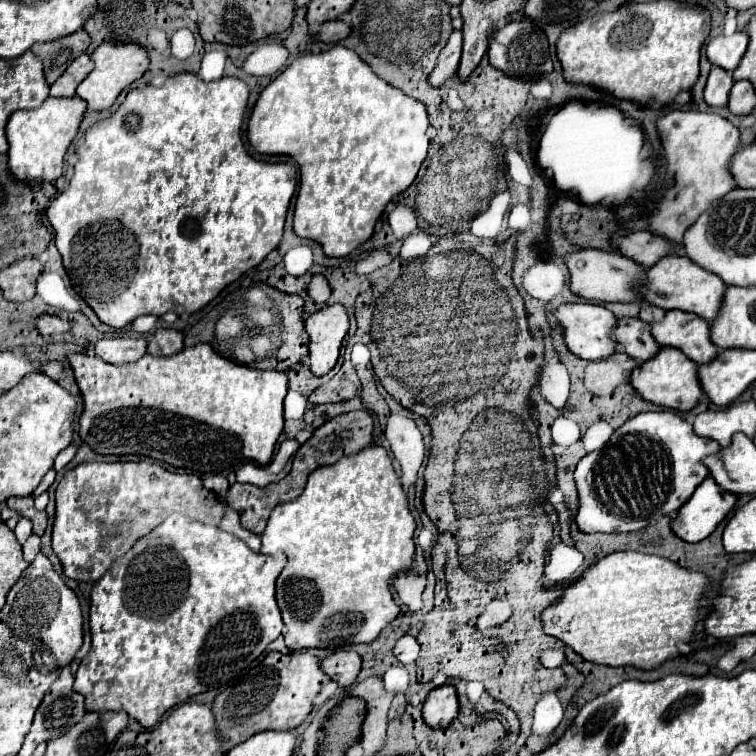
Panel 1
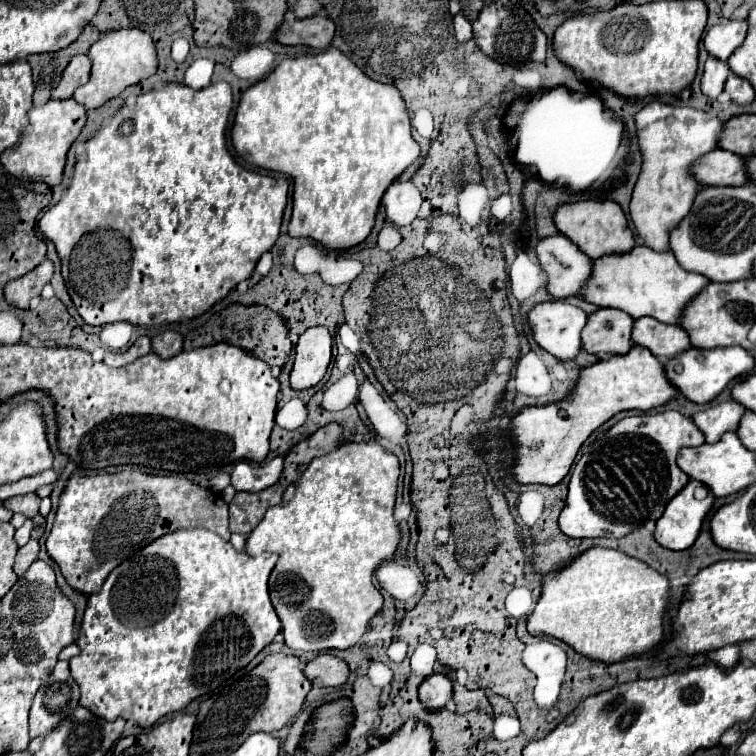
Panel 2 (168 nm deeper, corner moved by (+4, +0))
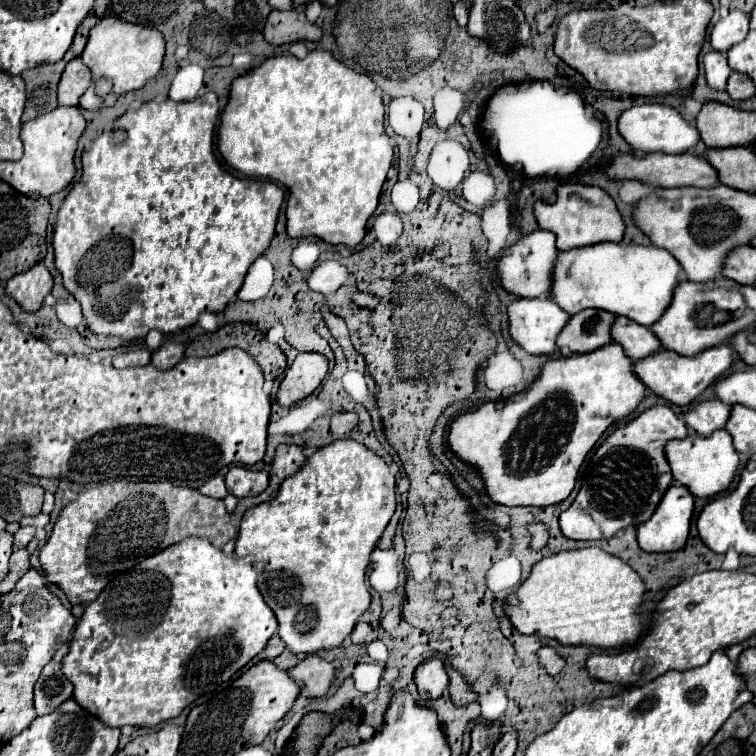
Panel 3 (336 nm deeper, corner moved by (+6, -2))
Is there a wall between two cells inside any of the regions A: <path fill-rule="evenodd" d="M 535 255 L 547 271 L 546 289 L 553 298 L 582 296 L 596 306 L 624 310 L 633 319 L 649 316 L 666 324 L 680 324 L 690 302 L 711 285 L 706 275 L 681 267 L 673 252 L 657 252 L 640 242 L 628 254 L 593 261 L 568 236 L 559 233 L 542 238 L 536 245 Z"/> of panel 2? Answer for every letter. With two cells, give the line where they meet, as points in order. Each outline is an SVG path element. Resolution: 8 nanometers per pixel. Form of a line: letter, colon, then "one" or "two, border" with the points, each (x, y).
A: two, border (594, 261), (593, 274), (582, 290), (581, 295)

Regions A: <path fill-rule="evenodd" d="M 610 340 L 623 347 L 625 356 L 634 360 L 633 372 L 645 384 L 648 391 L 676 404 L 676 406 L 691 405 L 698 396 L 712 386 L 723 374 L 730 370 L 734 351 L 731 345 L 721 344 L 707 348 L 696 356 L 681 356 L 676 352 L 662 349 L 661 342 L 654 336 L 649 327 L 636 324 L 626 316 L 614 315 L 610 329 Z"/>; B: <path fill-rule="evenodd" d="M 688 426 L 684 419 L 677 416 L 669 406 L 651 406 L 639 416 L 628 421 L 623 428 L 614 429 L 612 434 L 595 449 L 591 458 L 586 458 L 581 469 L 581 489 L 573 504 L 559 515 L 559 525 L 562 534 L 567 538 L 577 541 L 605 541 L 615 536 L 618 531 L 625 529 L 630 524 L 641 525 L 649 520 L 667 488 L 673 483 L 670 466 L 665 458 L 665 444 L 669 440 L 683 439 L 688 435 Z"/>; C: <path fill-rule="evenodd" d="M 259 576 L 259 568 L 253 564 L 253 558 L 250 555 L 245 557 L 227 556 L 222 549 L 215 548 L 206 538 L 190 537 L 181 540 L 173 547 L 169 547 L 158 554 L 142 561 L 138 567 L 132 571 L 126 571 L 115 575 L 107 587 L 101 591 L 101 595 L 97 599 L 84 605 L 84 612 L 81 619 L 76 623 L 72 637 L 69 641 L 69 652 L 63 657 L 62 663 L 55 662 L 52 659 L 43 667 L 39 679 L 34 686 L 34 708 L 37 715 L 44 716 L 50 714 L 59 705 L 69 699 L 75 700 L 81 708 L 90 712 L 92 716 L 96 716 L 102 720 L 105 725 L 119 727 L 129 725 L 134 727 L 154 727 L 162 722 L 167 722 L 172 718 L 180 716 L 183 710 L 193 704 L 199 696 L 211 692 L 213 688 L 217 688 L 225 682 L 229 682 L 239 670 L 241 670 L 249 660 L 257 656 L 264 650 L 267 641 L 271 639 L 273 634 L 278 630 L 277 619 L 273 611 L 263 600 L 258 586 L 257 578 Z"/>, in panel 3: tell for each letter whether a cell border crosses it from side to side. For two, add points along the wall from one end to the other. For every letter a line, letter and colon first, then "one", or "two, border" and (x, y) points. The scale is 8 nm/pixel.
A: two, border (661, 349), (647, 355), (634, 361)
B: one
C: two, border (62, 663), (62, 673), (73, 686), (72, 698)

